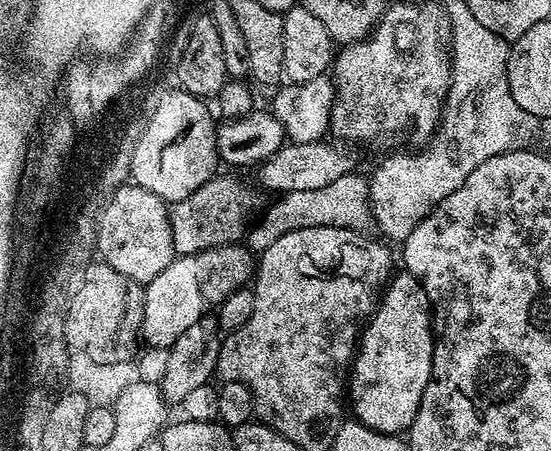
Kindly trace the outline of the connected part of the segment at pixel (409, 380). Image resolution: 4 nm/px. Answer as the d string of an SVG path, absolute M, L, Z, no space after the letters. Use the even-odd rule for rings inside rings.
M406 272L396 273L388 281L374 314L367 319L357 343L357 349L349 371L349 410L354 421L362 426L373 428L382 434L402 435L410 431L413 420L417 416L417 408L421 404L421 396L425 392L425 384L431 379L433 364L433 315L431 301L425 296L425 288L417 280L417 276Z

